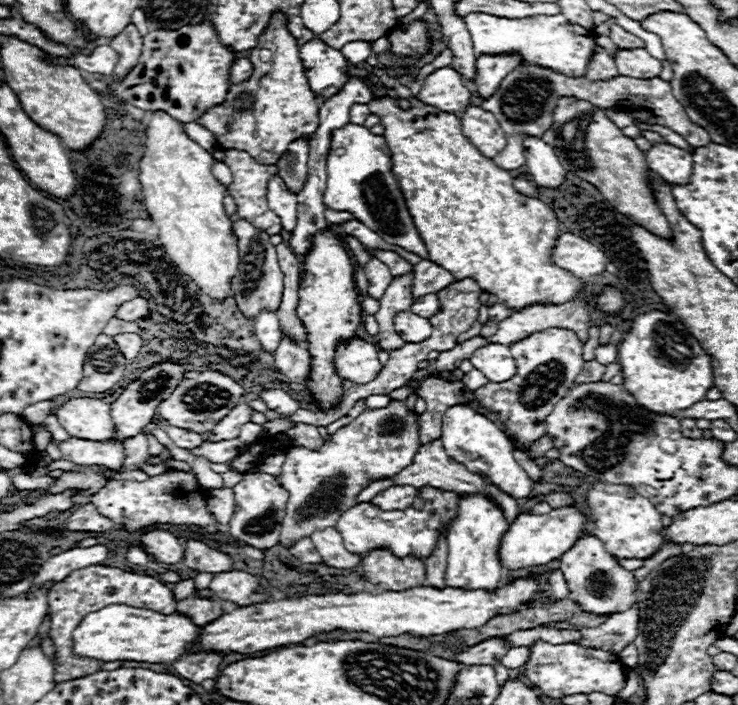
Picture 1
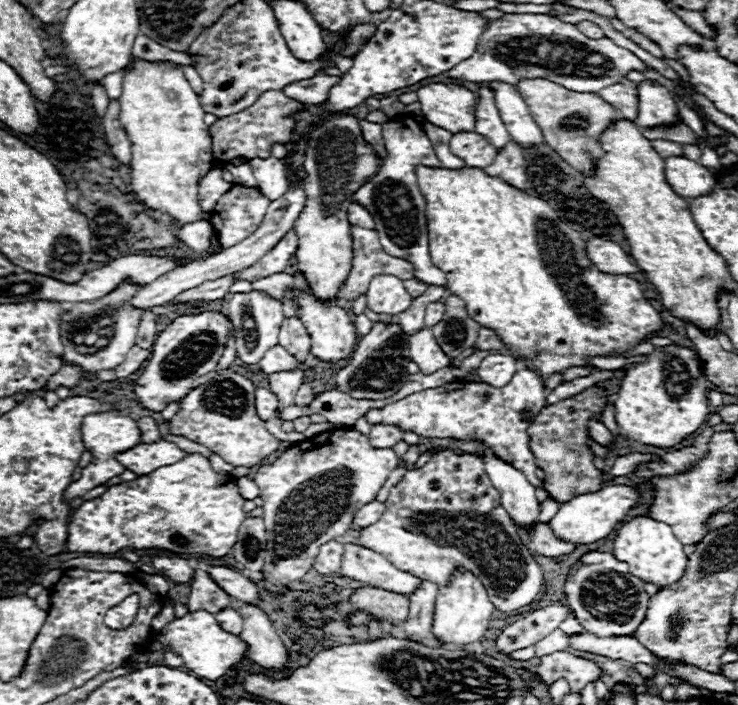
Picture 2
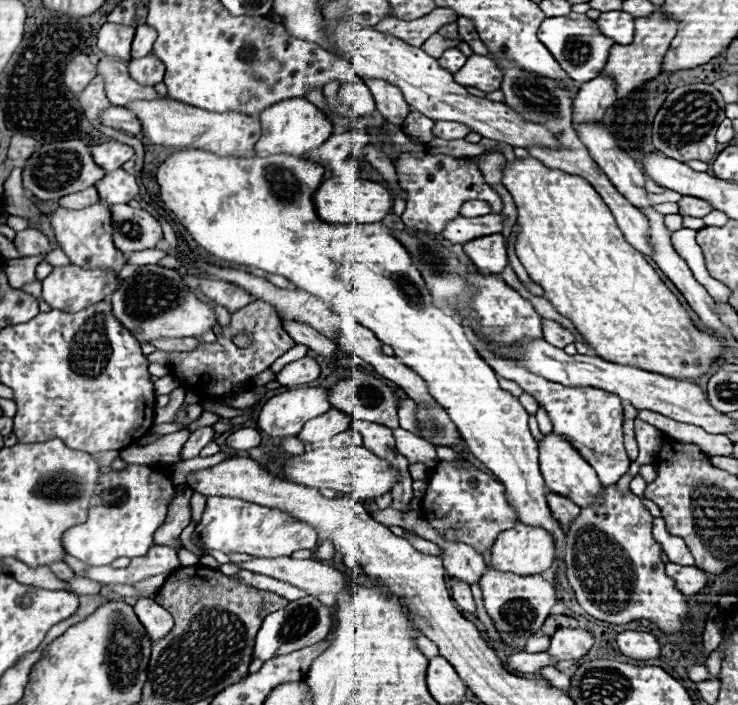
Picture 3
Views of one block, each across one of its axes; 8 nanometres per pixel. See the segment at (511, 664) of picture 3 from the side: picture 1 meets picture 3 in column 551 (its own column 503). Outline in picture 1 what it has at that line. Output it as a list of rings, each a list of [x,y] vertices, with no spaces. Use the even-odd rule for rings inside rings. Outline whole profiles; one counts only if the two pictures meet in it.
[[[526,646],[510,648],[510,650],[502,656],[500,664],[502,664],[502,666],[506,666],[506,668],[520,668],[520,666],[524,666],[524,664],[526,664],[528,656],[530,656],[530,648],[526,648]]]

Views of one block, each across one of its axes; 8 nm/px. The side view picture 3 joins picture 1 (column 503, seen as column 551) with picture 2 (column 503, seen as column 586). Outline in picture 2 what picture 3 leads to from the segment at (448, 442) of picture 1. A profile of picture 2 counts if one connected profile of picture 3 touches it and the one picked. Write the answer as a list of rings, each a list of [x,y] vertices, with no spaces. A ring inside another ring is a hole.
[[[492,454],[480,458],[484,460],[486,472],[498,488],[502,496],[502,506],[510,512],[512,520],[522,528],[530,528],[532,524],[536,524],[540,514],[540,502],[534,496],[536,488],[526,480],[526,476]]]

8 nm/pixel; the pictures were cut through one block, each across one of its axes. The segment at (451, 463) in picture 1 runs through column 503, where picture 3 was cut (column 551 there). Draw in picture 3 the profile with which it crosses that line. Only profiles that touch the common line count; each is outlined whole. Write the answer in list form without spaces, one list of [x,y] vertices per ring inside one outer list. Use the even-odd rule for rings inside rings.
[[[548,492],[548,506],[552,510],[552,514],[558,518],[560,526],[564,528],[564,532],[568,530],[568,522],[572,522],[576,518],[576,514],[580,512],[580,508],[574,502],[568,502],[568,498],[560,498],[560,494],[552,494]]]

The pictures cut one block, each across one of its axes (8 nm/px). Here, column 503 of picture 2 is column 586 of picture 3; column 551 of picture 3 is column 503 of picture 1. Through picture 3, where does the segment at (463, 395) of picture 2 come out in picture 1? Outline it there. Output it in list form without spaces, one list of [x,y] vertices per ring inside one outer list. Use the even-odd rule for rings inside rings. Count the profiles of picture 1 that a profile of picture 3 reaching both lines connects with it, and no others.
[[[548,328],[534,332],[510,346],[516,362],[516,374],[506,382],[488,382],[484,390],[476,390],[478,400],[500,414],[522,442],[534,442],[544,436],[544,418],[554,408],[558,398],[564,398],[572,388],[576,376],[582,372],[582,342],[572,330]]]

